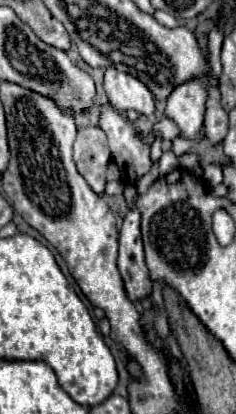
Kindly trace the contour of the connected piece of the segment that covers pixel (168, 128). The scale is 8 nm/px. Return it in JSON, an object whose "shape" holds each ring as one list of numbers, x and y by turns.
{"shape":[[164,118,164,120,160,120,158,124,154,124,152,132,148,134,148,140,152,142,156,136,162,136,164,140,174,140,174,138,178,138,178,136,180,136,180,128,178,128,172,120]]}

